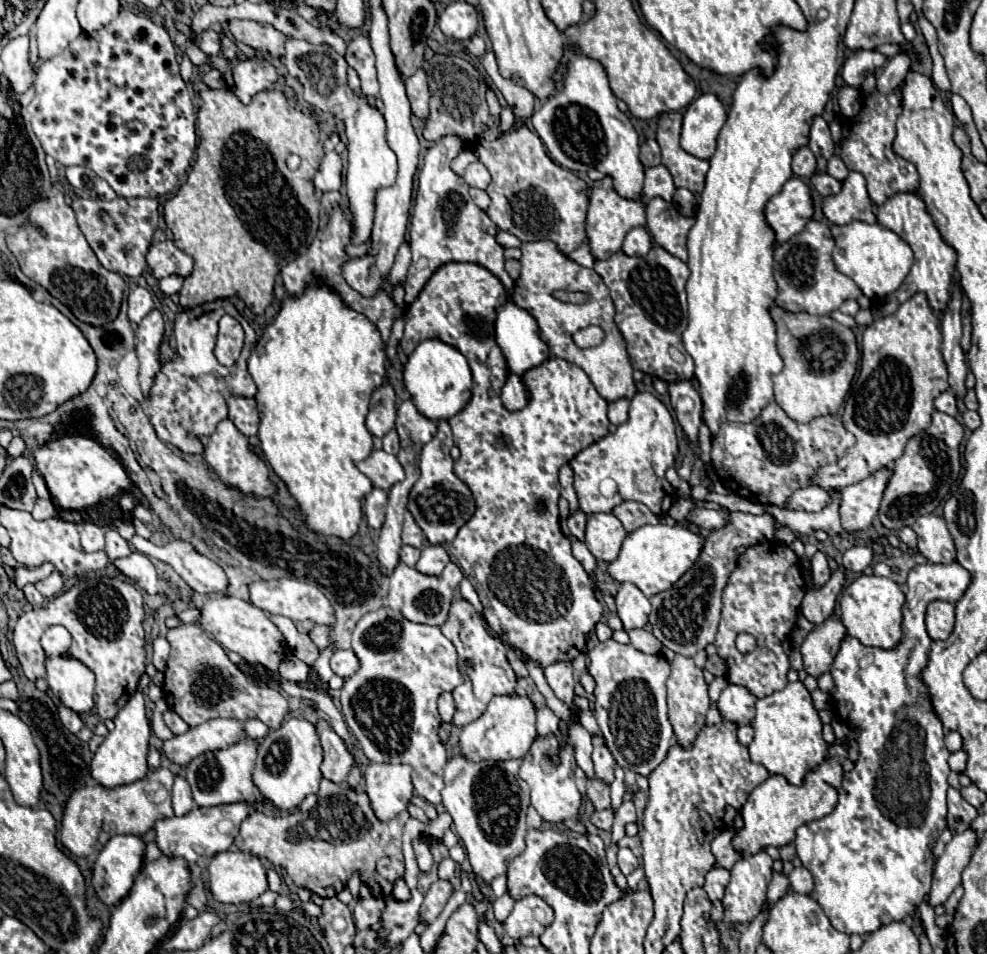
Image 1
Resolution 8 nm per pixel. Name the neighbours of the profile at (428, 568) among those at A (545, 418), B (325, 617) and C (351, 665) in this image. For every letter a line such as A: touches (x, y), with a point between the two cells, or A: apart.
A: touches (448, 553)
B: apart
C: apart

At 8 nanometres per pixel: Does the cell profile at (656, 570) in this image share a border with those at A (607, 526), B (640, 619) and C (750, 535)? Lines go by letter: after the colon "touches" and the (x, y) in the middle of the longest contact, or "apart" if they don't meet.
A: touches (619, 549)
B: touches (637, 588)
C: touches (683, 573)

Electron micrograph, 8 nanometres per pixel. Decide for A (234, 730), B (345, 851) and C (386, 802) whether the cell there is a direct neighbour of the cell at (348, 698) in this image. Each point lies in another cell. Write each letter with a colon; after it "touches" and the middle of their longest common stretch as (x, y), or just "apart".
A: apart
B: apart
C: touches (397, 763)

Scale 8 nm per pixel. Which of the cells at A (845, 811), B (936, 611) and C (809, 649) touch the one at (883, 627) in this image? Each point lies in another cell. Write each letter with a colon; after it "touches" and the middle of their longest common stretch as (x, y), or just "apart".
A: touches (881, 647)
B: apart
C: touches (841, 623)

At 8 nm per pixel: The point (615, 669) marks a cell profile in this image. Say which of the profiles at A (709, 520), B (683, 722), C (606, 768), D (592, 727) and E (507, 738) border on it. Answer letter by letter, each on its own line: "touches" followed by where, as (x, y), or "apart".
A: apart
B: touches (667, 705)
C: touches (608, 749)
D: touches (597, 722)
E: apart

